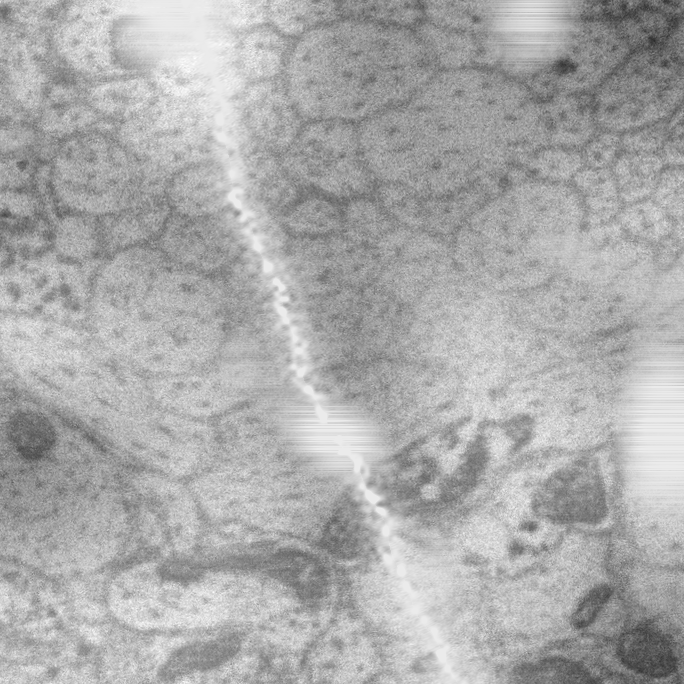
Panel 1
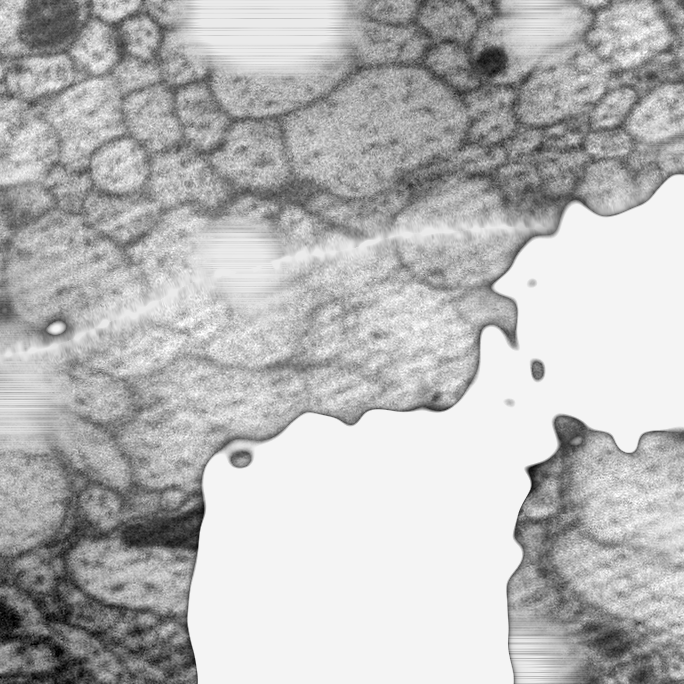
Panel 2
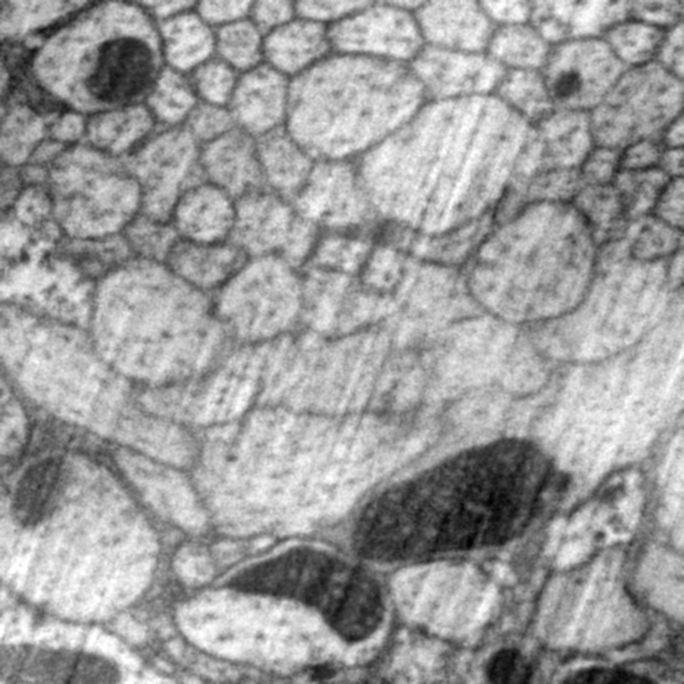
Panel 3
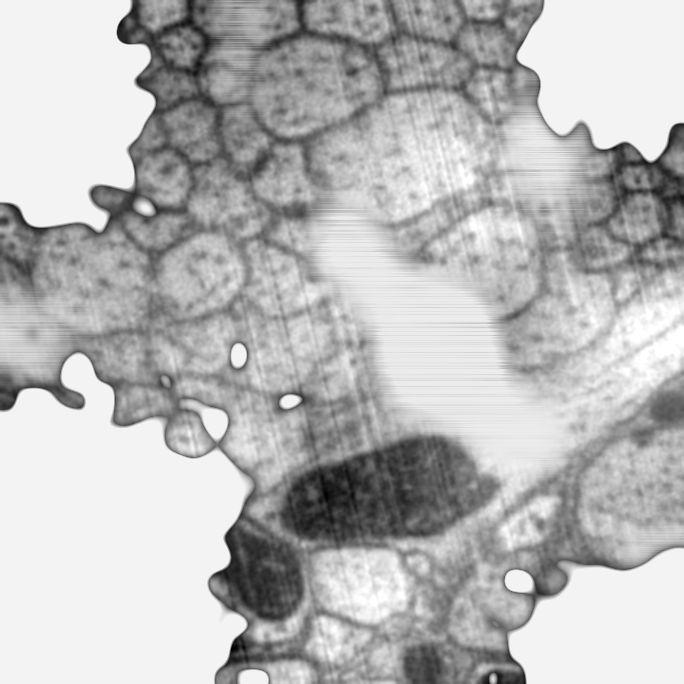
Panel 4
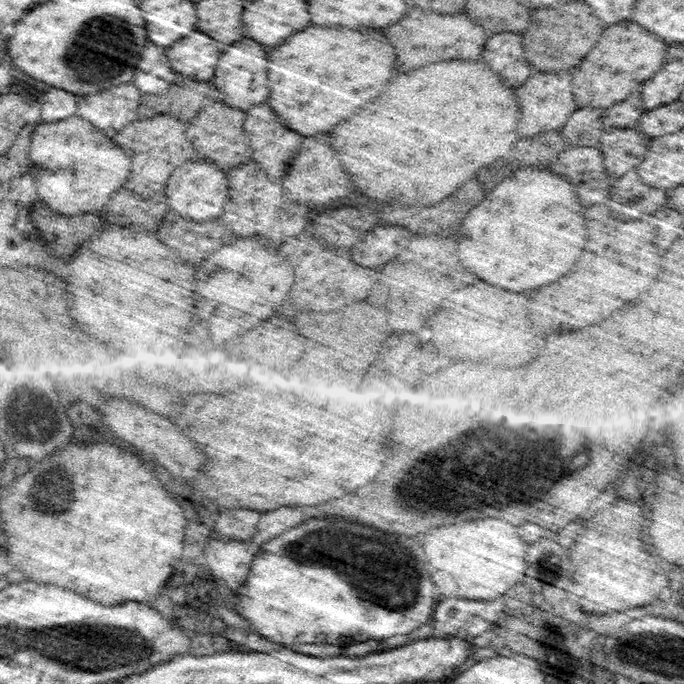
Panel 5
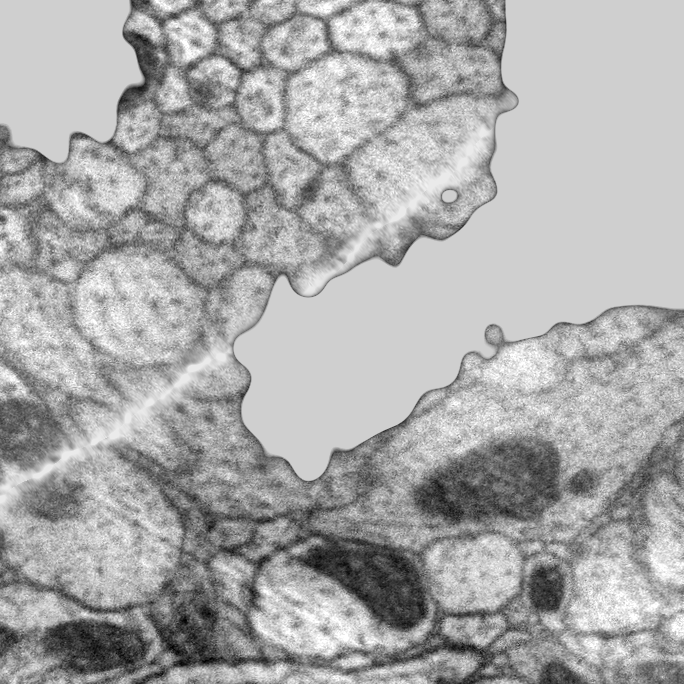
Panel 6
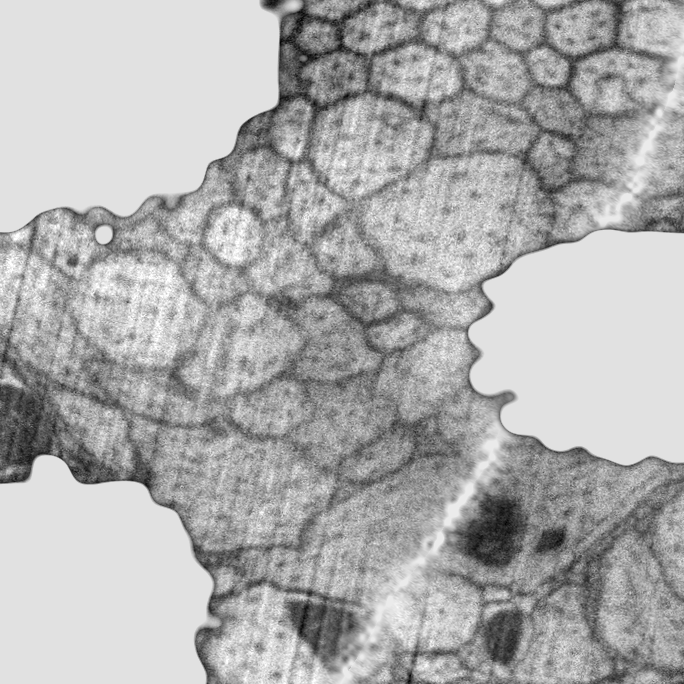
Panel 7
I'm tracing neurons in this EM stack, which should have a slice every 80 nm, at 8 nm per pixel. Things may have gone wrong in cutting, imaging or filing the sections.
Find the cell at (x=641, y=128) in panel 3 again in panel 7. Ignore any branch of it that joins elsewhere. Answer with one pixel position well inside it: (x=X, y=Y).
(x=675, y=158)

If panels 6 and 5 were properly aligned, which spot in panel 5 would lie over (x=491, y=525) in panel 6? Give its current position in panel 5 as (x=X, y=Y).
(x=489, y=508)

